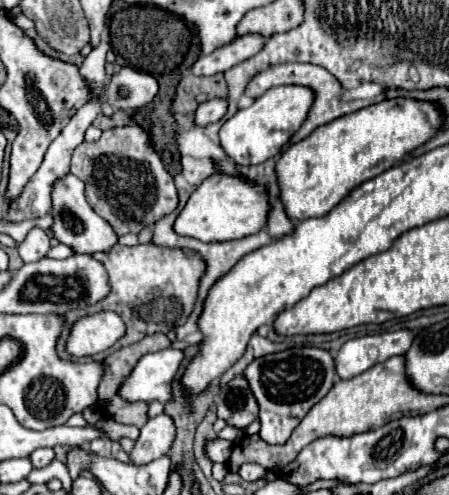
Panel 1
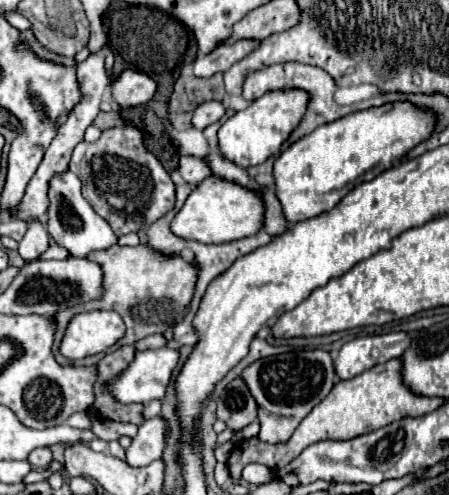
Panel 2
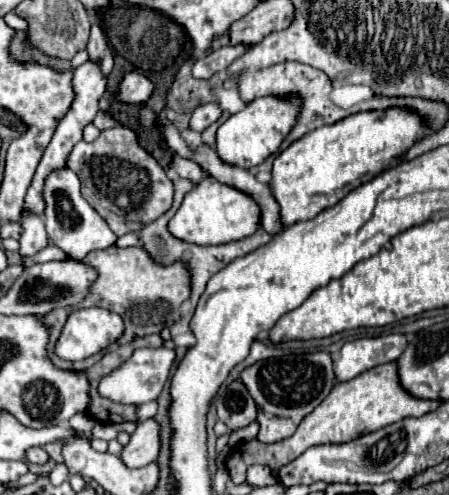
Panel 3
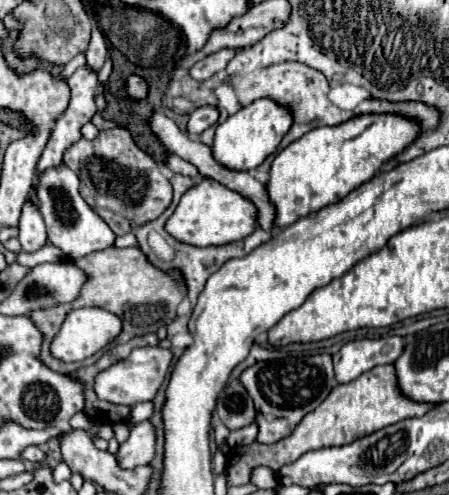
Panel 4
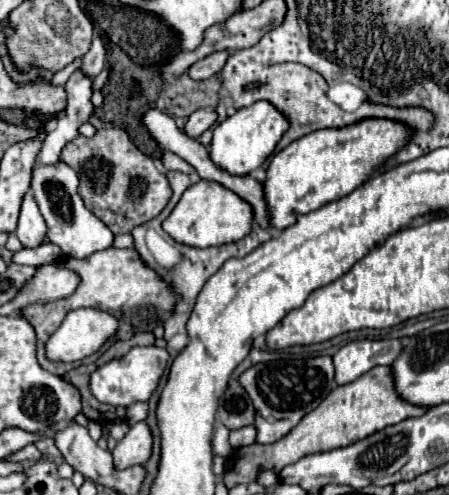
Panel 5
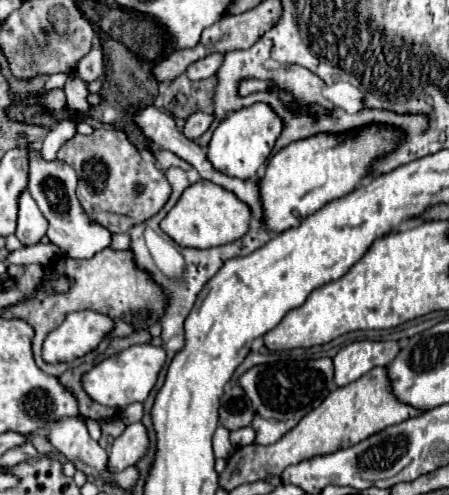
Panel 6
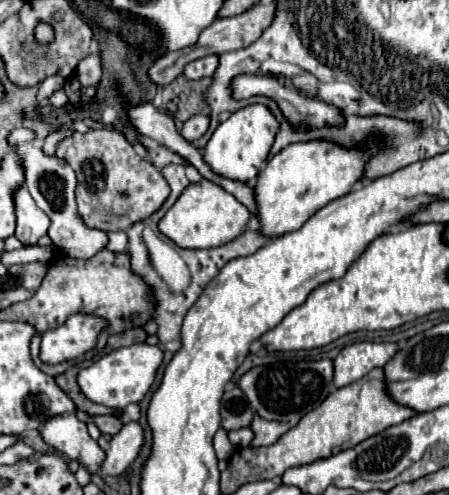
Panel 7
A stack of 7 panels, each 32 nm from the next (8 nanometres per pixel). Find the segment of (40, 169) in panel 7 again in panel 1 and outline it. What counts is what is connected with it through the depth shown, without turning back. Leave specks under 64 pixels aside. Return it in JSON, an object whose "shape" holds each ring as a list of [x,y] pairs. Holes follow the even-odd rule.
{"shape":[[[68,174],[66,178],[58,180],[56,186],[54,186],[54,192],[52,192],[52,214],[54,214],[54,224],[52,224],[52,230],[54,230],[54,236],[62,242],[62,244],[68,244],[72,246],[76,252],[102,252],[102,250],[108,250],[110,246],[114,246],[118,242],[118,236],[116,232],[112,230],[112,226],[100,218],[92,208],[90,204],[86,202],[86,196],[84,196],[84,182],[78,180],[76,176]]]}

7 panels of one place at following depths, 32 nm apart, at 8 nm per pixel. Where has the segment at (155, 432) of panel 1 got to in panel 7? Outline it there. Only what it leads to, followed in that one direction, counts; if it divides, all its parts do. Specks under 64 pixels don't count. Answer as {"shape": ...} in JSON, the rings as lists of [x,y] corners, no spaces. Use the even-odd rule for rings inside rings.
{"shape":[[[140,422],[126,424],[110,442],[110,450],[106,452],[106,462],[102,464],[102,476],[118,476],[122,474],[140,454],[144,446],[144,430]]]}

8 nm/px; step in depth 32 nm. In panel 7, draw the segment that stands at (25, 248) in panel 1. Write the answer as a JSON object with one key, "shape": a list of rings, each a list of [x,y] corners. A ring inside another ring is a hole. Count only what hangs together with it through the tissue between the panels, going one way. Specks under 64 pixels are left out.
{"shape":[[[22,186],[16,196],[16,238],[24,244],[36,244],[38,238],[42,238],[50,226],[48,216],[36,206],[30,192]]]}

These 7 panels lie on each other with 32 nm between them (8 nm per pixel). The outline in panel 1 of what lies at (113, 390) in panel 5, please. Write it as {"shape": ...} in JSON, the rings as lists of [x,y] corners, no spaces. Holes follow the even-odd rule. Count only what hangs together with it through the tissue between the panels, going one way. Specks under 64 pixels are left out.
{"shape":[[[174,348],[146,354],[136,364],[130,378],[122,384],[120,394],[128,402],[158,400],[162,404],[168,404],[172,400],[172,382],[176,378],[182,360],[184,352]]]}

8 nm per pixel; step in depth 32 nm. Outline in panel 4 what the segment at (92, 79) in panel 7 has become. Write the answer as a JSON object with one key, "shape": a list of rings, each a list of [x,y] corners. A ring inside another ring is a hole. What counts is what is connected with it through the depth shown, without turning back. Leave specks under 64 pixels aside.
{"shape":[[[98,28],[92,30],[92,40],[90,40],[90,46],[86,50],[86,64],[90,64],[94,70],[100,70],[102,64],[104,64],[104,58],[106,58],[106,40],[102,36],[102,32]]]}

